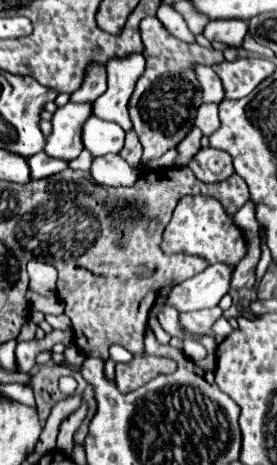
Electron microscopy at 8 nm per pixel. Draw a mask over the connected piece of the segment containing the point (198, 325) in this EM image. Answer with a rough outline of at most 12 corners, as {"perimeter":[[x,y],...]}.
{"perimeter":[[202,309],[180,315],[186,335],[208,335],[222,309]]}

